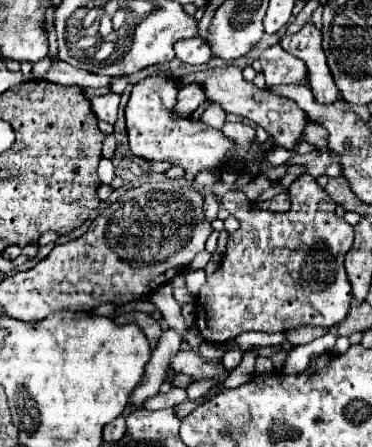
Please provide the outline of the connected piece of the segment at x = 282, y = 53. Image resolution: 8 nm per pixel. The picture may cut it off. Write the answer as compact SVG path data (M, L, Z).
M274 44L272 48L264 50L260 54L262 72L266 76L266 86L278 86L278 84L298 84L308 76L306 64L286 50L282 50L280 44Z

